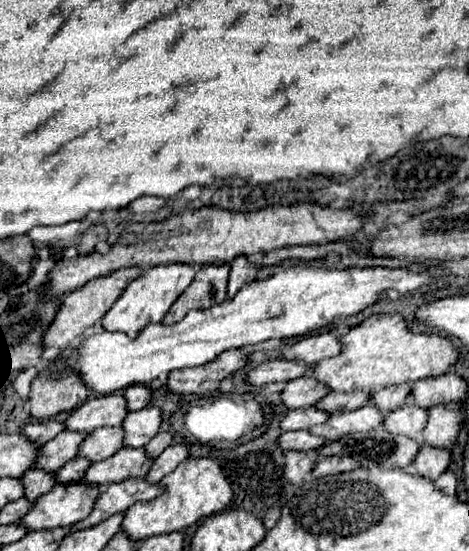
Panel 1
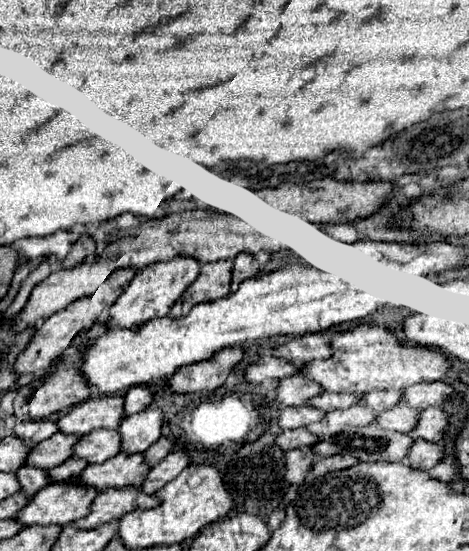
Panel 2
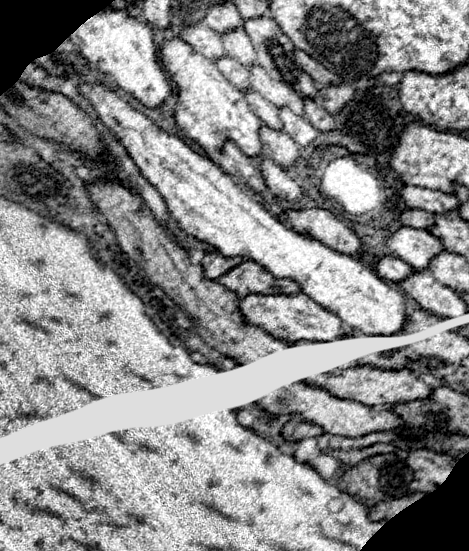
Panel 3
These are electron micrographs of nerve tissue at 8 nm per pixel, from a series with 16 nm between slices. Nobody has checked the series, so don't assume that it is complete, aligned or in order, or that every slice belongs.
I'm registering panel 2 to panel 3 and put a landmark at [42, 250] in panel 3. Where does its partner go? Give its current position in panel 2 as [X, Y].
[373, 109]

